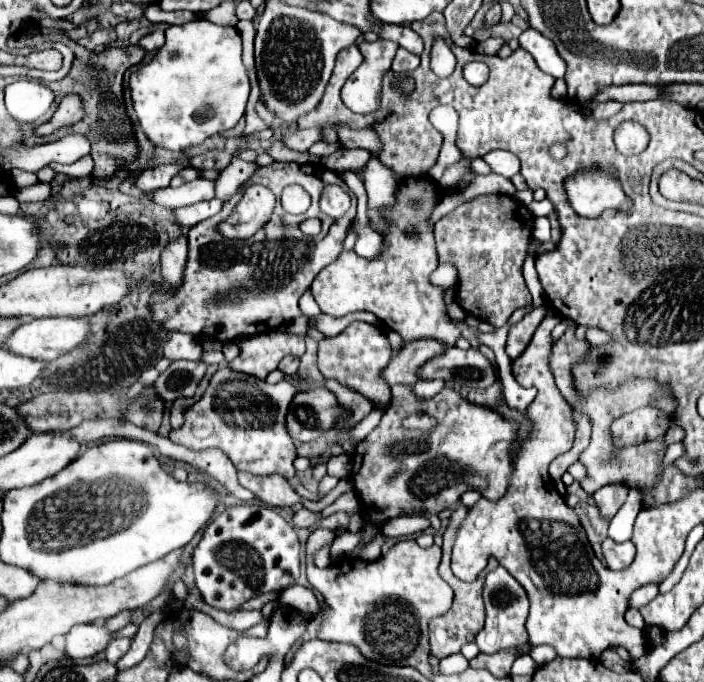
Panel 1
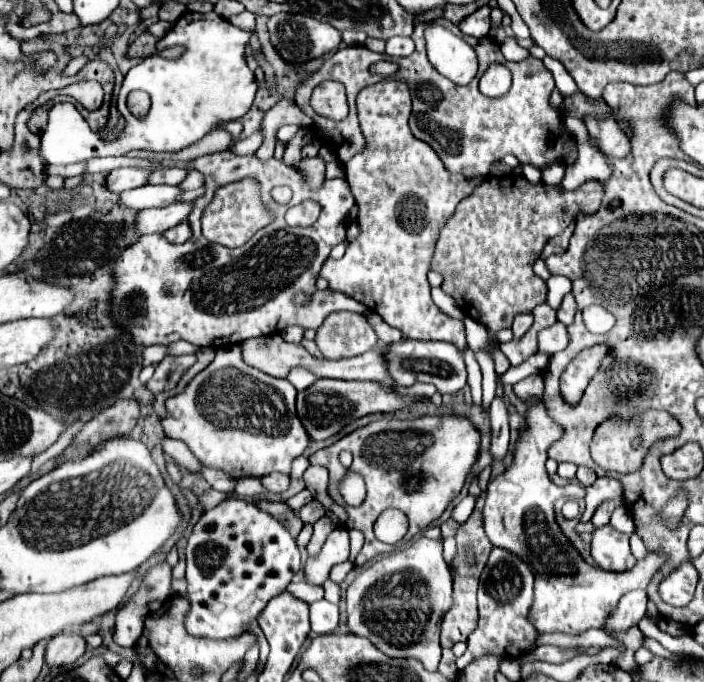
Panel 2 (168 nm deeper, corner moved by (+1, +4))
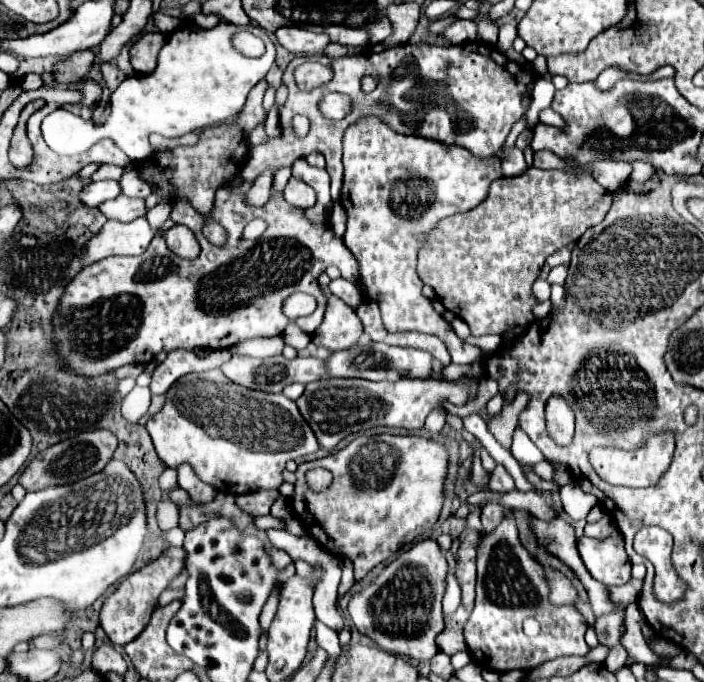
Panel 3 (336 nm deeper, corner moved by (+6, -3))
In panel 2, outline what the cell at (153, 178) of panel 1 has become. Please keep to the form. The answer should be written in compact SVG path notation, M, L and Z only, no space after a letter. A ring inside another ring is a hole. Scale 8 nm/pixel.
M119 168L107 176L107 188L111 192L121 194L125 190L145 186L149 182L149 176L151 176L151 170L147 168Z

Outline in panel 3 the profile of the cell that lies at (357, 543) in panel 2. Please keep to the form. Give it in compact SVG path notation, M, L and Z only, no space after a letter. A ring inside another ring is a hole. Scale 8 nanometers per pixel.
M342 559L342 581L338 587L338 599L344 597L354 585L354 573L352 573L352 563L350 559Z

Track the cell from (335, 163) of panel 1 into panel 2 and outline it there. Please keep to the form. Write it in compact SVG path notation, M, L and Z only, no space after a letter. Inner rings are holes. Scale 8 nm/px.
M389 76L389 78L385 78L385 80L381 80L381 82L373 84L373 86L369 86L369 88L363 88L363 90L359 92L359 96L357 96L357 108L359 108L361 128L363 128L363 134L365 134L365 138L367 138L367 148L365 148L363 152L355 154L355 156L345 164L345 172L347 172L347 182L349 182L349 186L351 186L351 190L353 190L355 202L357 202L357 206L359 206L359 216L357 216L357 220L359 220L361 234L359 234L359 238L355 238L353 242L349 242L347 252L345 252L343 258L339 258L339 260L327 258L325 264L323 264L323 268L321 268L321 272L319 272L319 276L329 282L329 290L333 290L333 292L341 292L341 294L345 294L345 296L349 296L349 298L355 298L357 302L365 304L365 306L371 308L371 310L377 308L377 312L379 312L379 306L381 306L381 318L383 318L389 326L399 328L407 338L411 338L411 340L443 340L443 342L455 344L459 350L465 350L465 346L467 346L467 342L465 342L465 326L463 326L463 322L445 316L445 314L433 304L431 294L429 294L431 288L429 288L429 282L427 282L427 272L429 272L429 268L431 268L431 258L433 258L433 252L435 252L435 242L437 242L437 236L439 236L441 226L443 226L445 220L453 214L455 206L457 206L463 198L467 198L467 196L473 192L475 184L479 184L483 178L469 180L469 178L465 178L465 176L447 172L445 166L443 166L443 162L441 162L439 156L435 154L435 150L433 150L429 144L425 144L423 140L417 140L417 138L411 134L411 130L409 130L409 126L407 126L407 120L409 120L409 114L411 114L411 94L409 94L409 88L407 88L407 80L401 80L401 78L397 78L397 76Z

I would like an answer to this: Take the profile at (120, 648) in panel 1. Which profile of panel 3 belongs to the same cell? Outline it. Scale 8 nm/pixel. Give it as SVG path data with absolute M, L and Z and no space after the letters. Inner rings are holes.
M168 547L158 559L150 561L148 565L144 565L142 569L130 573L120 585L118 589L104 601L102 609L100 609L100 627L104 629L104 633L110 637L110 641L114 645L126 645L130 641L134 641L148 625L150 621L150 603L152 603L152 611L158 607L158 597L164 589L170 587L170 583L182 573L184 569L184 557L186 551L182 547Z

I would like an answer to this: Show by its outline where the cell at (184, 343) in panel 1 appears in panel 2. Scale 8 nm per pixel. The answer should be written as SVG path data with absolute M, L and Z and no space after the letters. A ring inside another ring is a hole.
M147 346L143 350L143 366L149 366L149 364L159 364L165 356L167 356L169 348L167 346Z

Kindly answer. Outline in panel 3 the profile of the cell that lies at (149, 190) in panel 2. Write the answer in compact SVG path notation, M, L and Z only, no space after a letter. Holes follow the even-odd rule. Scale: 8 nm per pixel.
M118 195L118 199L110 199L106 203L100 203L98 209L108 217L108 219L114 219L114 221L132 221L136 217L142 217L146 215L146 209L144 209L144 201L142 199L132 199L132 197L126 197L126 195Z

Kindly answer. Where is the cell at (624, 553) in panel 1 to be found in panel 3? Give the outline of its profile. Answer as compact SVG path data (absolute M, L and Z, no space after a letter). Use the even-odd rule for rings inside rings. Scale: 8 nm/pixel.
M616 531L604 541L578 537L580 557L596 581L604 585L624 585L630 579L630 559L624 551L624 539Z

